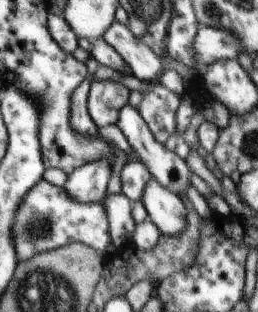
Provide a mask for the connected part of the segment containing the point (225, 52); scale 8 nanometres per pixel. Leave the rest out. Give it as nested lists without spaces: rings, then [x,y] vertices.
[[[200,26],[193,46],[195,61],[202,69],[219,60],[237,59],[239,38],[229,30]]]

